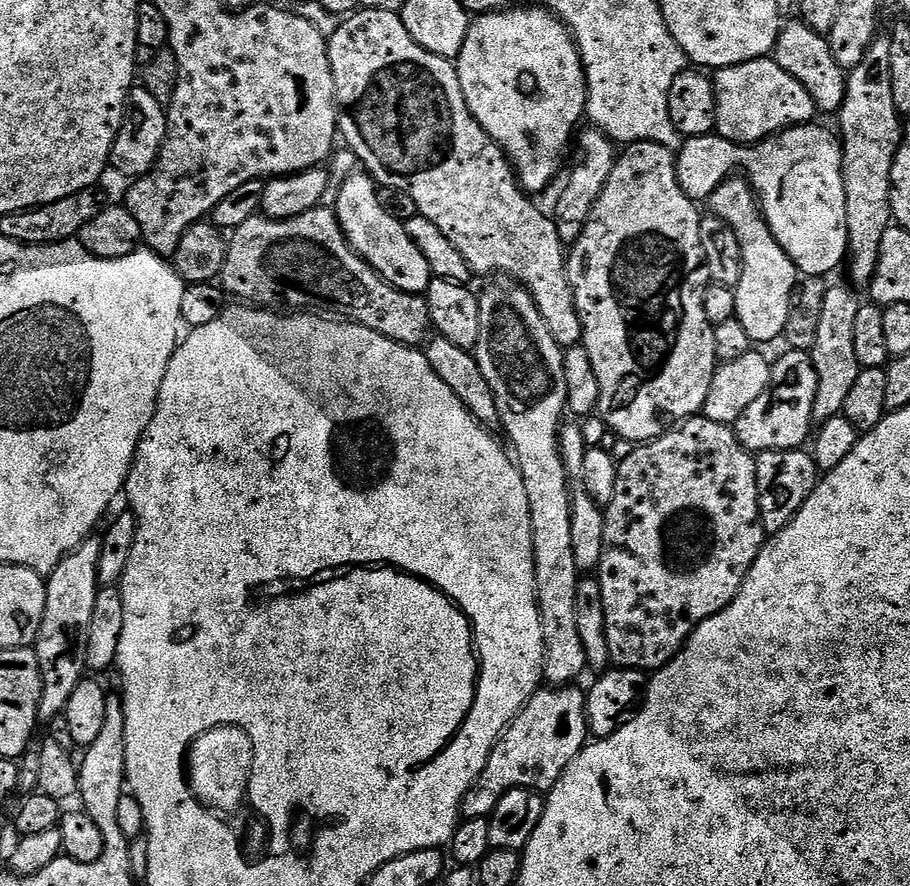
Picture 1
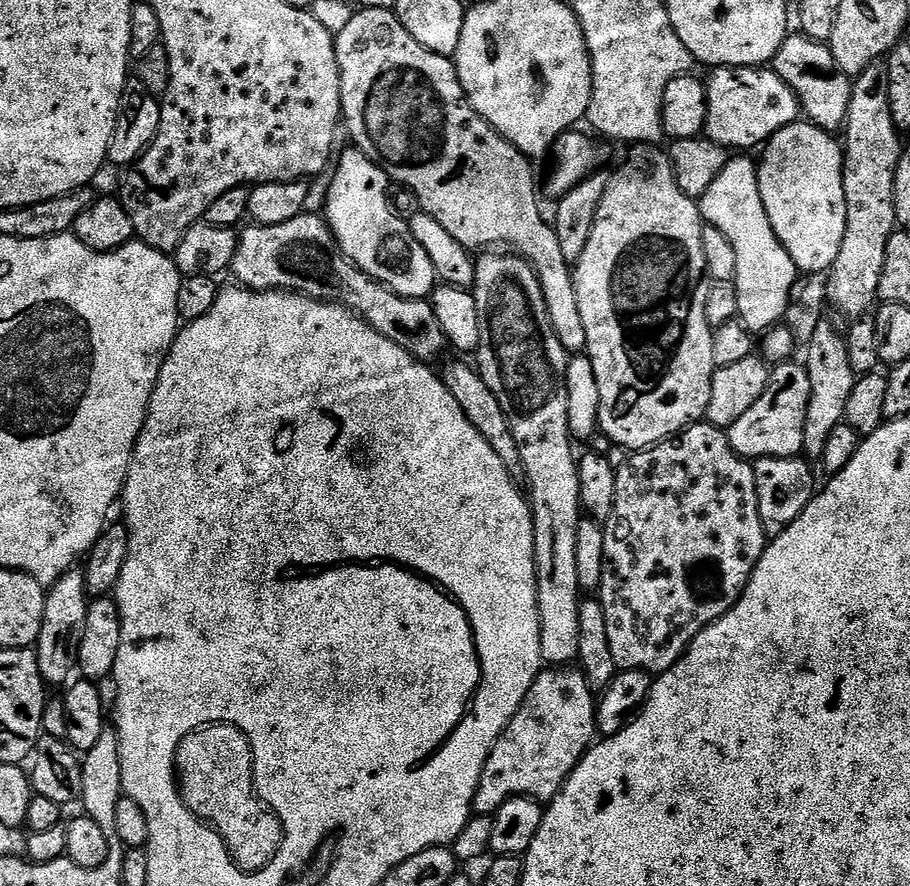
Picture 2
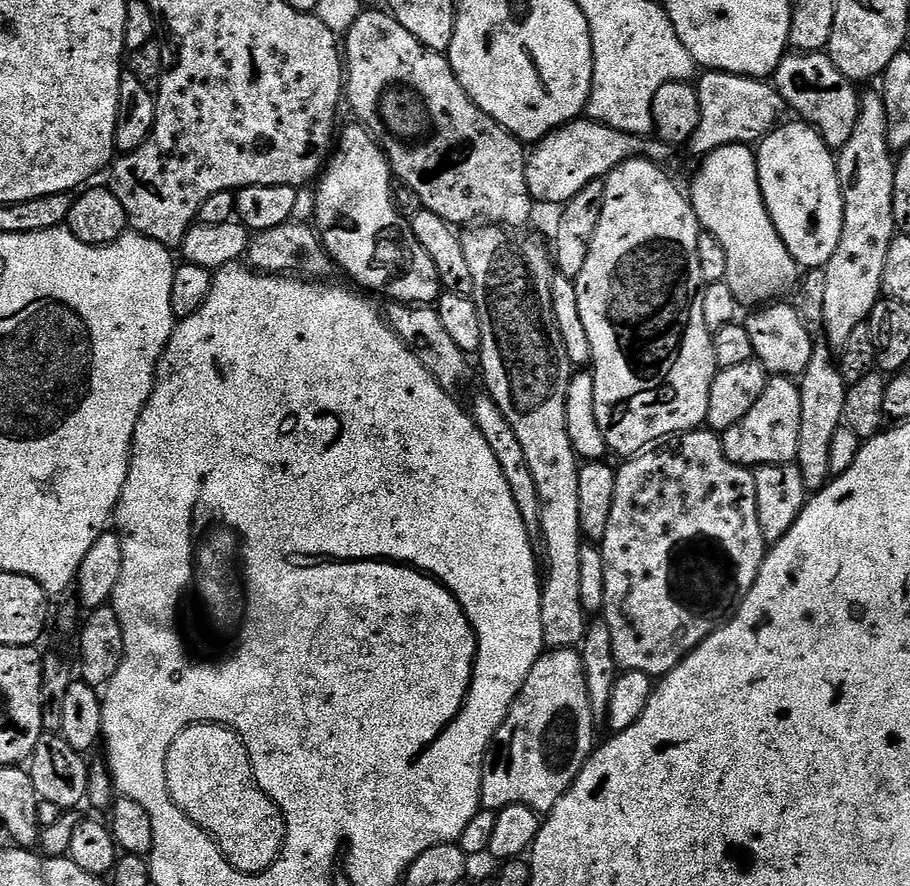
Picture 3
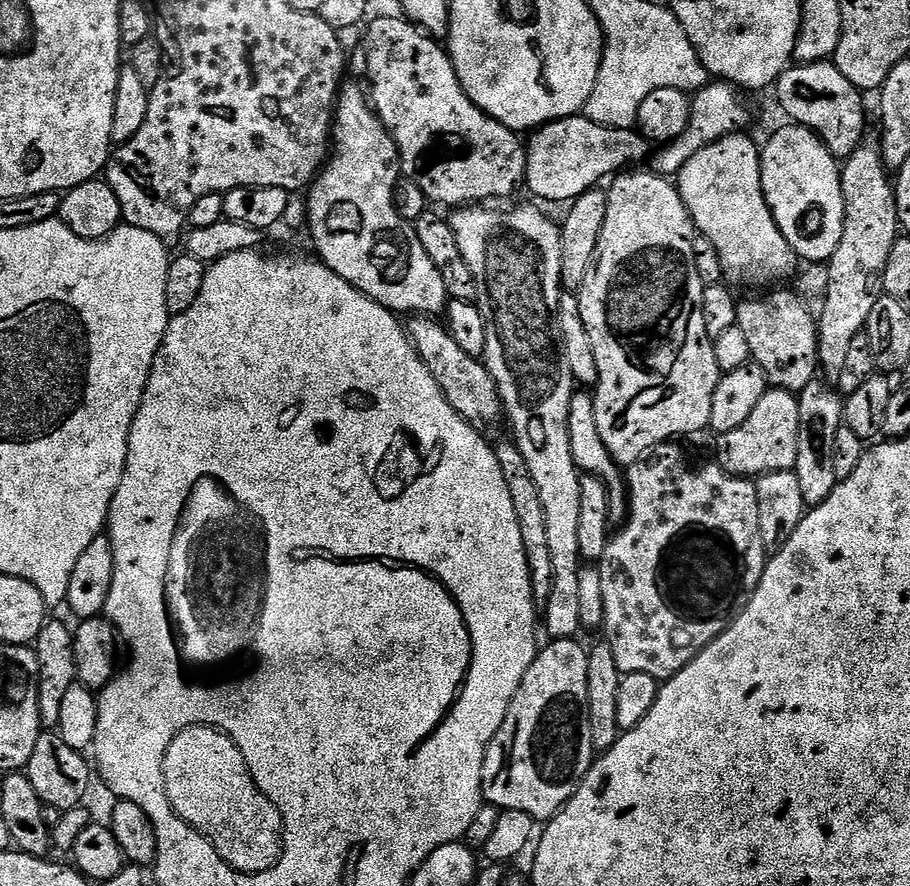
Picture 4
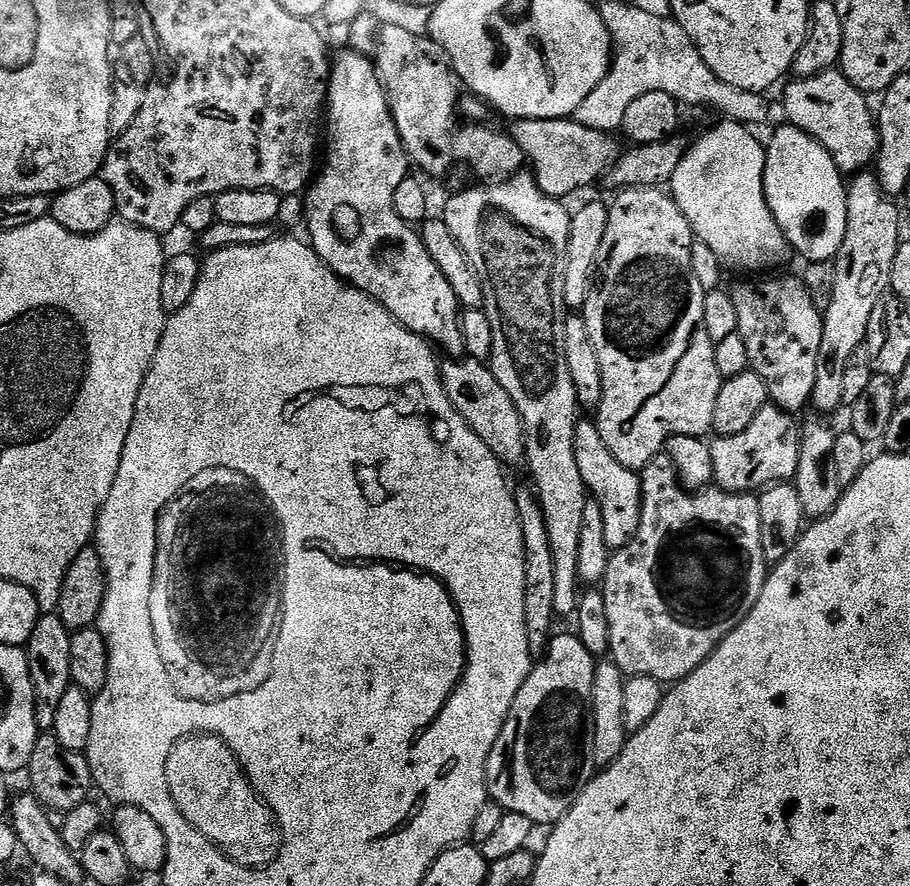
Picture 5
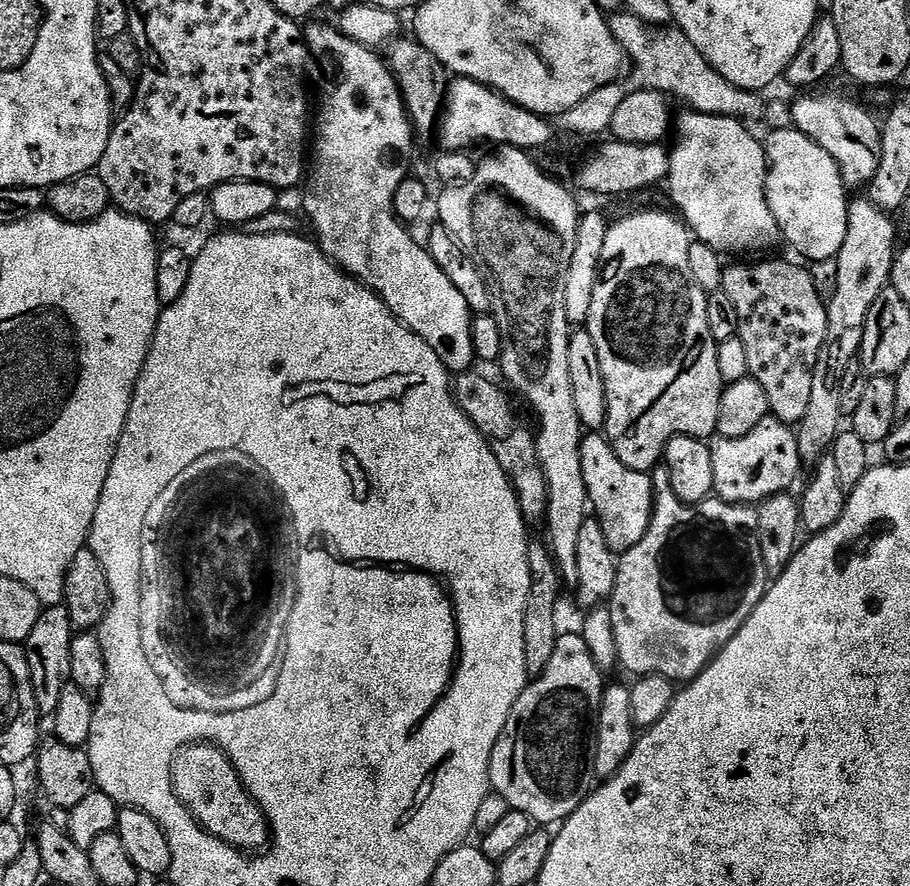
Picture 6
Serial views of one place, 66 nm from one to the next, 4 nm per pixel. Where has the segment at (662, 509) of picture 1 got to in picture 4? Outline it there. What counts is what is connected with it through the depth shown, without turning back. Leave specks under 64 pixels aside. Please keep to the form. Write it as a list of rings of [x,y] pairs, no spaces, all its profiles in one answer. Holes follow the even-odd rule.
[[[669,442],[651,448],[643,460],[635,460],[626,468],[626,491],[628,494],[628,518],[619,529],[620,532],[611,537],[598,561],[602,578],[602,602],[606,602],[606,618],[602,629],[610,650],[614,650],[614,658],[618,661],[621,674],[650,674],[650,678],[661,682],[669,680],[674,674],[681,672],[703,648],[710,646],[721,636],[742,614],[742,610],[756,593],[756,587],[764,573],[766,553],[762,546],[762,534],[758,530],[758,490],[751,479],[743,476],[732,476],[719,464],[695,464],[688,457],[683,443]]]

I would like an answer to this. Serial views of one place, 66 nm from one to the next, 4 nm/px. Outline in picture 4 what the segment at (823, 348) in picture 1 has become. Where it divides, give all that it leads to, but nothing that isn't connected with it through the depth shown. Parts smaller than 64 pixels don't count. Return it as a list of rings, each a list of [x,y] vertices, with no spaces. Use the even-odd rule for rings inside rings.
[[[817,378],[810,382],[798,393],[798,458],[795,471],[798,474],[798,483],[802,489],[802,498],[808,508],[817,508],[830,494],[834,494],[837,478],[834,474],[834,441],[838,430],[844,427],[844,400],[841,393],[833,385]]]

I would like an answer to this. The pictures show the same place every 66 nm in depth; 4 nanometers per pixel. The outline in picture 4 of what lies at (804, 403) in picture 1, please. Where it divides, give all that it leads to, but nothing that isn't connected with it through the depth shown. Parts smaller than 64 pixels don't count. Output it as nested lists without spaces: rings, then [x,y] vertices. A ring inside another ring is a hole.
[[[769,387],[750,418],[738,430],[715,437],[718,462],[732,476],[759,478],[771,472],[791,472],[798,458],[798,396],[781,388]]]

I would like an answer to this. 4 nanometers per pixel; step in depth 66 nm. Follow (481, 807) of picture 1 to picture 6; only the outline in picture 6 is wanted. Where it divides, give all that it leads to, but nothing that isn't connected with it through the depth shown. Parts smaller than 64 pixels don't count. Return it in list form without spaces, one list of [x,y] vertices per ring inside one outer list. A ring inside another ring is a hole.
[[[572,632],[560,634],[557,638],[557,645],[554,649],[554,655],[550,659],[550,663],[546,666],[546,670],[542,675],[533,679],[525,688],[524,693],[518,698],[518,702],[514,702],[514,710],[510,710],[510,718],[506,718],[506,726],[502,730],[502,734],[498,738],[498,742],[494,746],[494,754],[490,758],[490,782],[492,783],[491,791],[501,795],[508,803],[509,809],[513,812],[521,812],[526,814],[537,825],[548,826],[544,824],[559,825],[574,814],[574,810],[578,810],[578,806],[582,806],[582,802],[594,790],[598,777],[594,770],[594,754],[596,753],[596,719],[600,713],[600,703],[602,702],[602,694],[606,687],[606,680],[603,680],[602,669],[600,665],[594,662],[594,658],[590,658],[590,649],[586,646],[583,635]]]

